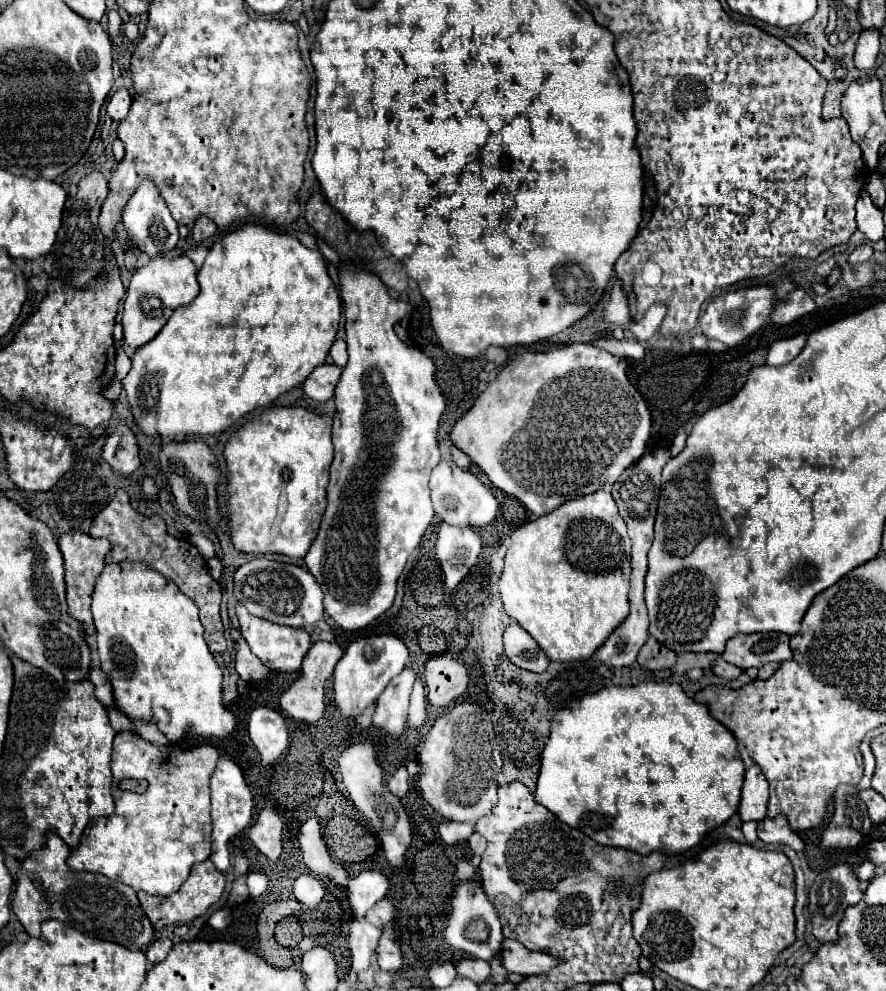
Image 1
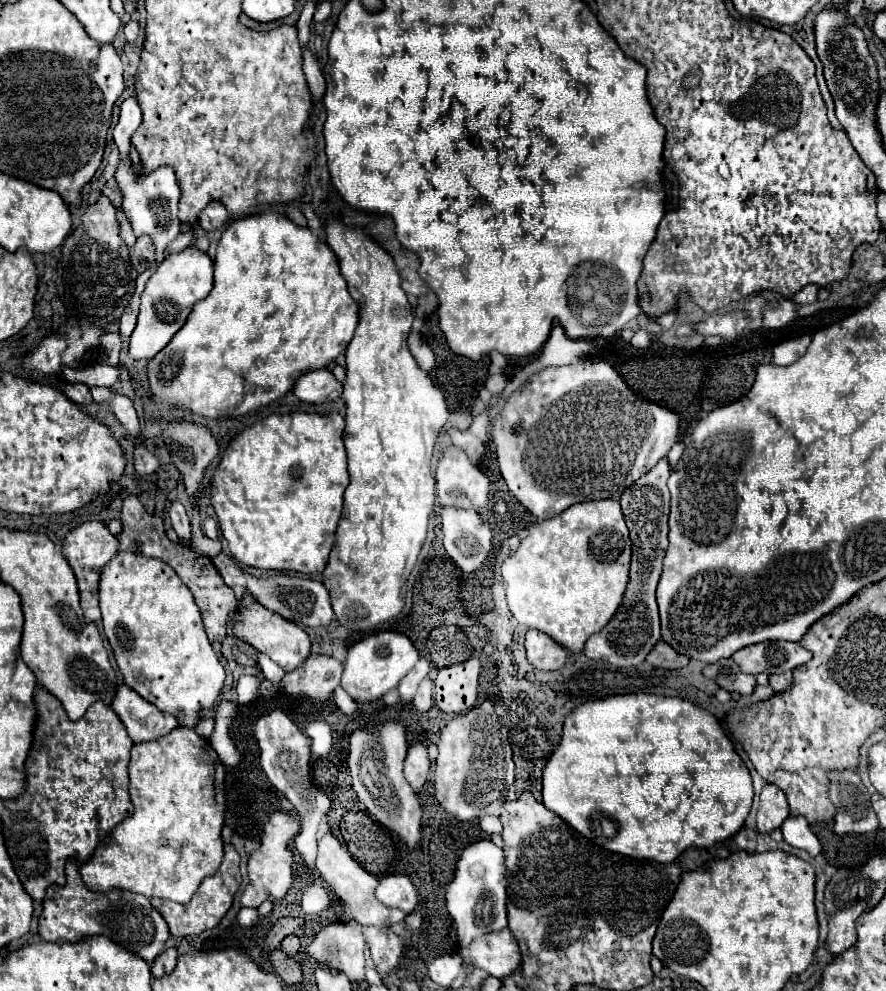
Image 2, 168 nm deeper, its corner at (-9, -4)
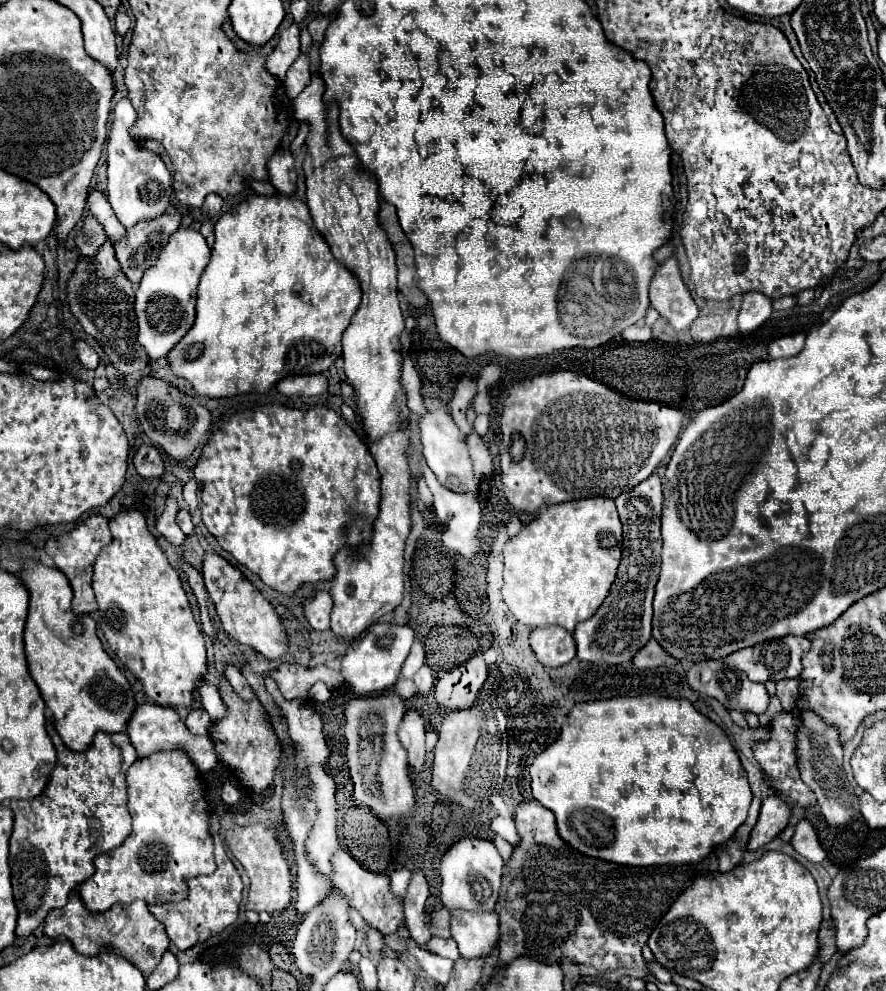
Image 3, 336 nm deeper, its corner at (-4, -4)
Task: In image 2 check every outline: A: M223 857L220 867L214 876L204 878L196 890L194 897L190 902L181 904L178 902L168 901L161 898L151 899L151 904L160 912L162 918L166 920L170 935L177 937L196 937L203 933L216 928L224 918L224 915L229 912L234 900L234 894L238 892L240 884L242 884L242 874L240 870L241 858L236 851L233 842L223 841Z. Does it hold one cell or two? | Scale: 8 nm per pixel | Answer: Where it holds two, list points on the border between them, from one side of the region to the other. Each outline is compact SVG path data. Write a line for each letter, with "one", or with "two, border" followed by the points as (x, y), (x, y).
A: one

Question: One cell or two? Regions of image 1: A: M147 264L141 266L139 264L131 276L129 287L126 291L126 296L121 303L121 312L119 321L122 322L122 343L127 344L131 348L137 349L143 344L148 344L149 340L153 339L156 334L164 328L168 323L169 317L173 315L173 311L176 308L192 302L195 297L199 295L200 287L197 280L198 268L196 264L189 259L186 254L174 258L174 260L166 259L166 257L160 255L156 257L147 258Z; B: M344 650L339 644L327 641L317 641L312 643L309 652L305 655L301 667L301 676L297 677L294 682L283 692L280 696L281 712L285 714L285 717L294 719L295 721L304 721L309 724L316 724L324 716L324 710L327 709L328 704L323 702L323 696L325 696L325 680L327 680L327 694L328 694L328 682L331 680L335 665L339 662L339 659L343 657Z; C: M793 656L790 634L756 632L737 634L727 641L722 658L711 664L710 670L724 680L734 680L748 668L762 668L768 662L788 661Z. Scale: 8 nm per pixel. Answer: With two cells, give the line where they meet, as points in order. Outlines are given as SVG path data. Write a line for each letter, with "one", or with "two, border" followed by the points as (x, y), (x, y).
A: one
B: one
C: two, border (721, 658), (733, 663), (741, 671)

